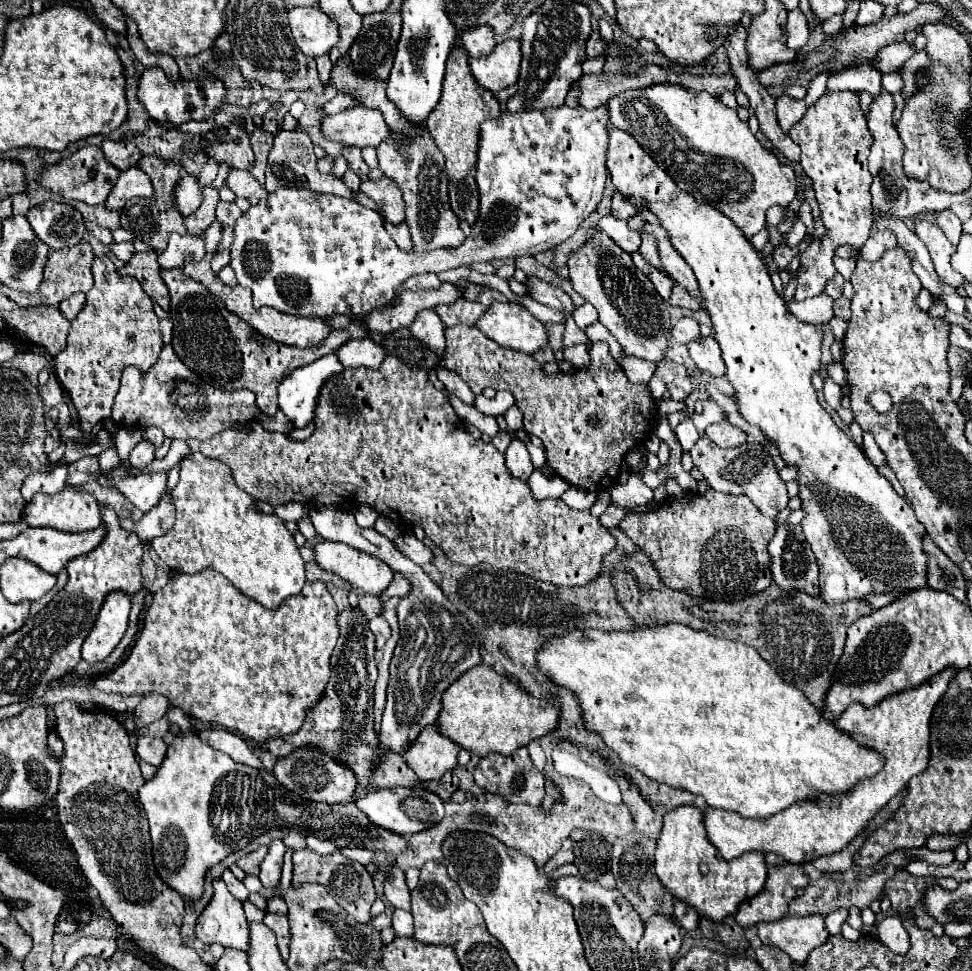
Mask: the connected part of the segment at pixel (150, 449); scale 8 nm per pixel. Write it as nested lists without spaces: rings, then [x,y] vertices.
[[[142,440],[140,444],[136,444],[136,448],[128,456],[128,464],[132,464],[132,468],[136,470],[142,470],[152,460],[154,460],[154,444],[148,440]]]

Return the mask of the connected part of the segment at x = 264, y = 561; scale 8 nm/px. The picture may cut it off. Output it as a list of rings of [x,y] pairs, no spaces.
[[[194,452],[180,462],[180,480],[172,490],[178,510],[174,528],[150,544],[156,554],[176,572],[196,574],[214,568],[224,574],[244,596],[268,610],[278,608],[288,596],[302,590],[304,560],[280,518],[260,512],[250,494],[240,490],[230,468],[216,458]]]

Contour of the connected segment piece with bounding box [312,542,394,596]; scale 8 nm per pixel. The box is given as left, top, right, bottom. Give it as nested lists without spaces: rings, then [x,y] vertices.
[[[320,542],[312,546],[314,562],[332,574],[338,574],[342,580],[350,582],[356,590],[378,596],[384,592],[392,580],[392,570],[376,556],[368,556],[348,544]]]

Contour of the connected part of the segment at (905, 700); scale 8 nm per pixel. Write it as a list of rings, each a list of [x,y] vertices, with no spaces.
[[[948,668],[932,676],[918,688],[892,694],[892,698],[882,700],[876,708],[864,708],[860,704],[852,704],[840,714],[834,726],[840,732],[852,736],[864,748],[876,750],[884,758],[884,768],[874,778],[860,780],[850,792],[844,792],[838,798],[822,794],[818,800],[792,804],[784,812],[778,812],[776,816],[764,820],[748,820],[736,816],[736,812],[732,810],[716,810],[706,806],[704,824],[710,842],[720,850],[726,862],[748,850],[760,850],[766,854],[778,852],[792,864],[812,862],[818,856],[840,852],[844,846],[848,846],[856,836],[860,836],[866,830],[868,822],[890,802],[890,798],[894,798],[900,790],[906,788],[912,776],[926,770],[930,714],[940,696],[946,692],[948,680],[952,680],[954,674],[956,670]]]

